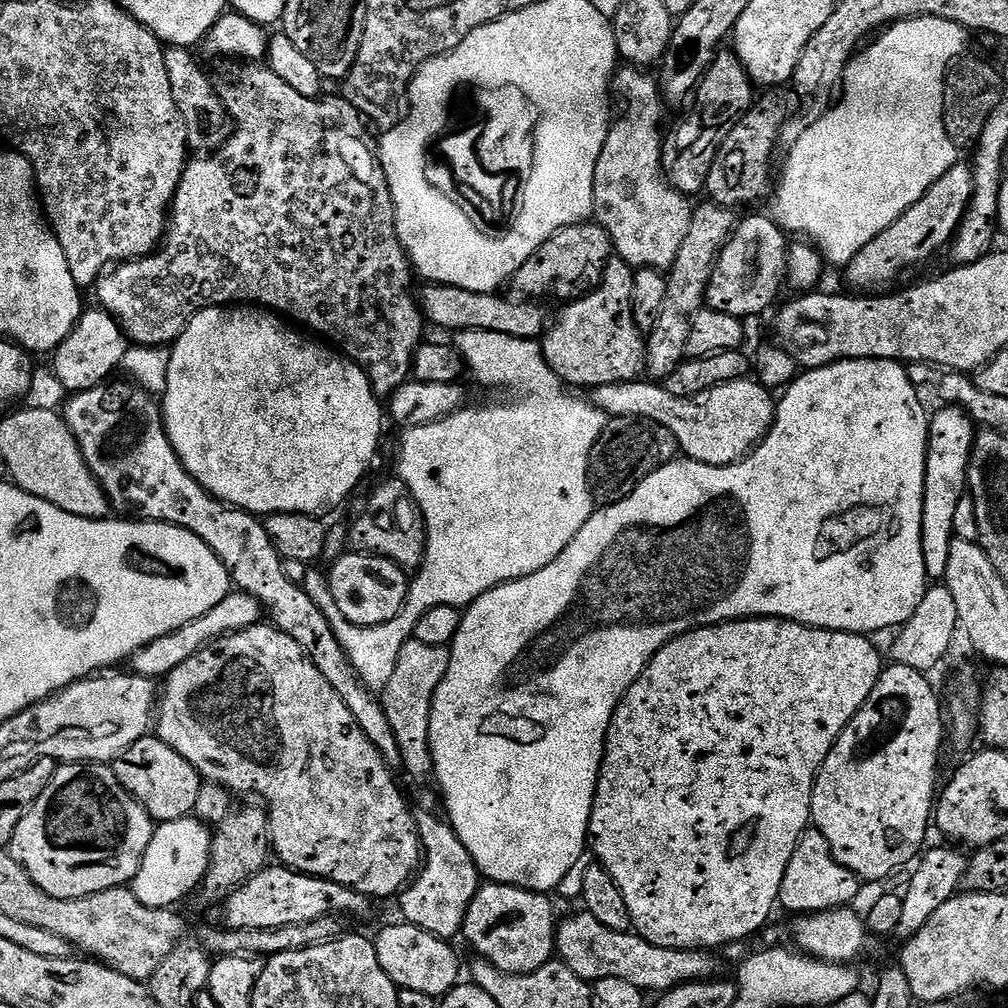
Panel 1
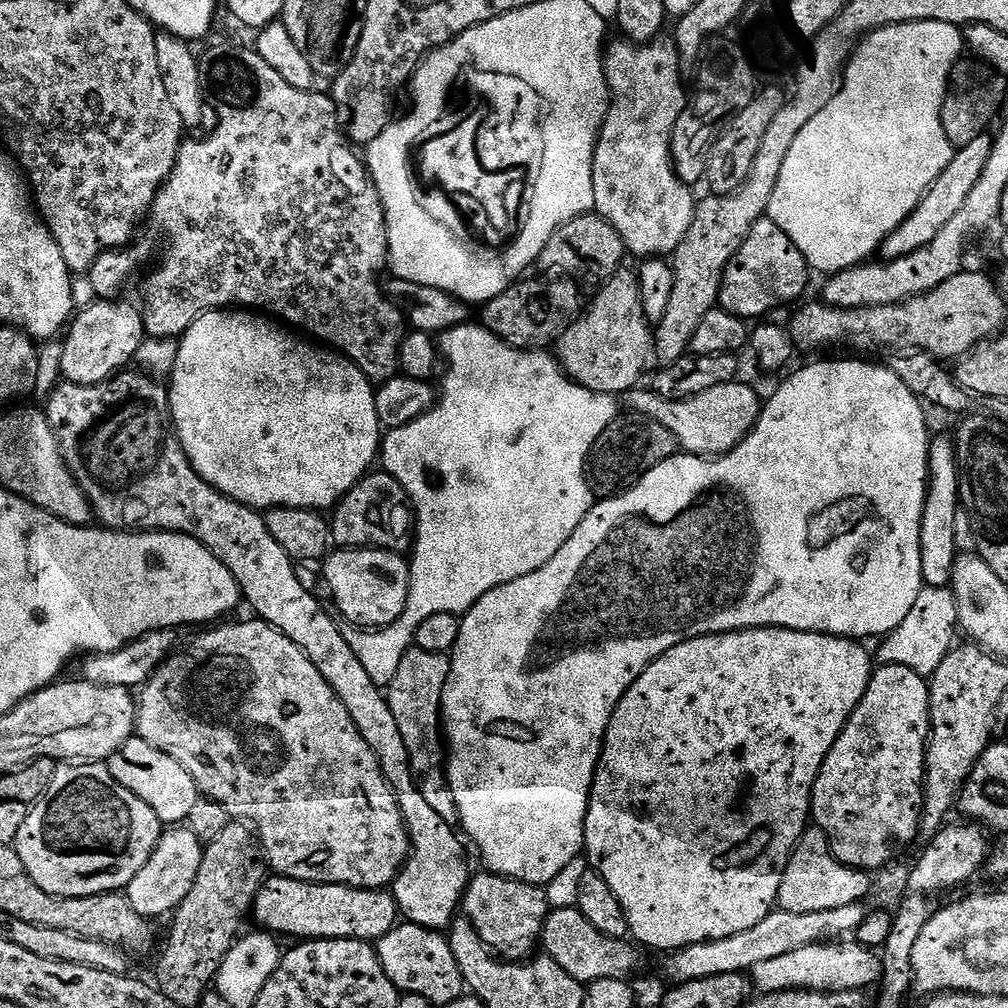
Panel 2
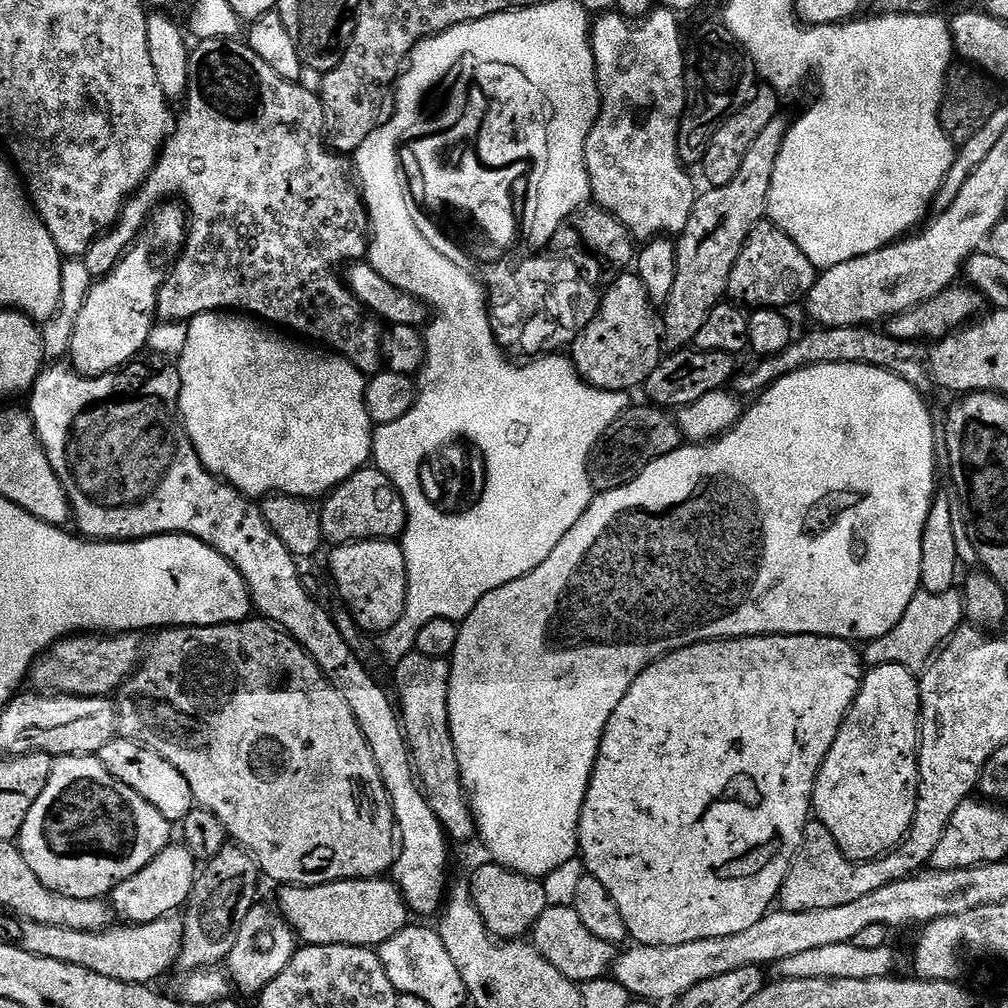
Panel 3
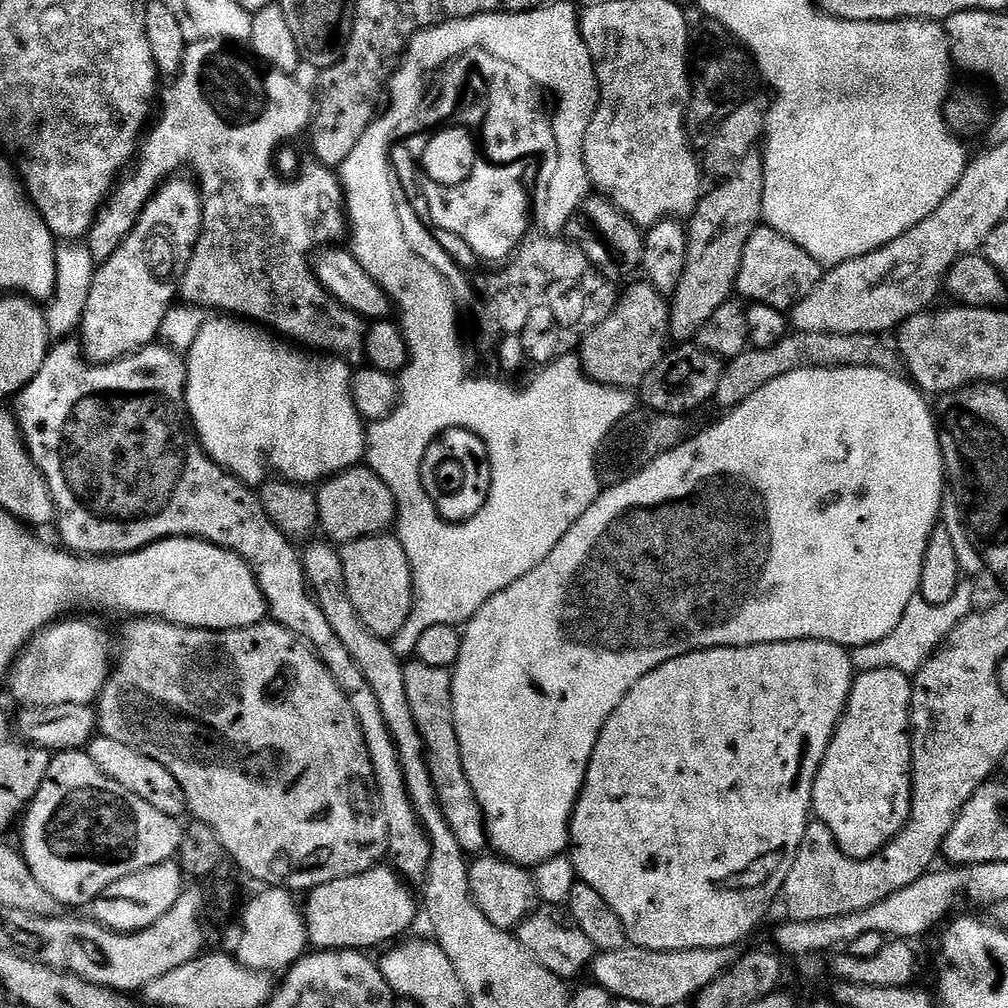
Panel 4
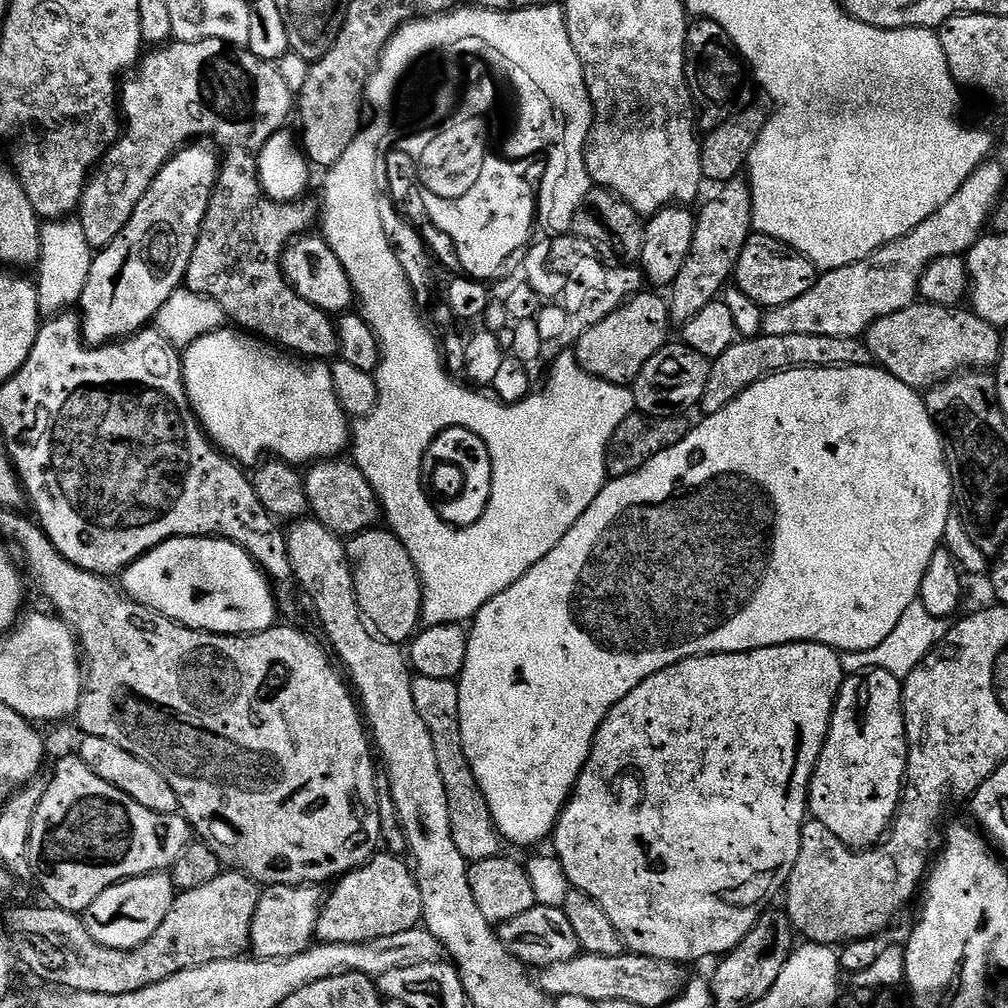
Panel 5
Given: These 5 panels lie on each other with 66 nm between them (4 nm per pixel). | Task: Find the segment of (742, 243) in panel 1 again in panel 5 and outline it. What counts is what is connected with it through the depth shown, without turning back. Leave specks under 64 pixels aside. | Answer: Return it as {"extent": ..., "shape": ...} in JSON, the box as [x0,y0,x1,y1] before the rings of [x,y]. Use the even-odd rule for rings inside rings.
{"extent":[734,234,818,310],"shape":[[[759,234],[749,236],[746,246],[742,246],[742,254],[738,258],[734,273],[735,287],[740,288],[750,301],[763,310],[786,306],[786,302],[802,298],[806,290],[815,286],[817,279],[818,269],[810,262],[810,258],[778,238]]]}

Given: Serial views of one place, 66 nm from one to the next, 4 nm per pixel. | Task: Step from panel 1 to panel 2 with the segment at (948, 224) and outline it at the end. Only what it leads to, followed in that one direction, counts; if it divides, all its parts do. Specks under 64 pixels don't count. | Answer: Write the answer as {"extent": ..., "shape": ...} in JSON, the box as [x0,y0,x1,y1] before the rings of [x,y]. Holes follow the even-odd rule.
{"extent":[878,134,993,260],"shape":[[[985,134],[967,146],[955,149],[952,154],[950,166],[938,174],[936,181],[930,186],[930,190],[918,202],[918,206],[885,238],[878,249],[879,255],[884,260],[897,260],[906,258],[906,254],[914,254],[922,250],[922,246],[930,246],[934,238],[954,219],[954,214],[966,206],[966,198],[970,198],[970,190],[978,186],[978,178],[982,178],[982,170],[986,170],[986,162],[990,162],[990,150],[993,137]]]}

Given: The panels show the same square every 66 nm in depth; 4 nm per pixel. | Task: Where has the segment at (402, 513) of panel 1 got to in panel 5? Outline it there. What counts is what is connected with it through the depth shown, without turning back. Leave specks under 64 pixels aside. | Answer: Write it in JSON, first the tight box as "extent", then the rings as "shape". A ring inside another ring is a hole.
{"extent":[304,458,382,538],"shape":[[[333,458],[313,463],[304,476],[311,515],[341,538],[351,538],[381,523],[382,509],[375,489],[351,459]]]}

